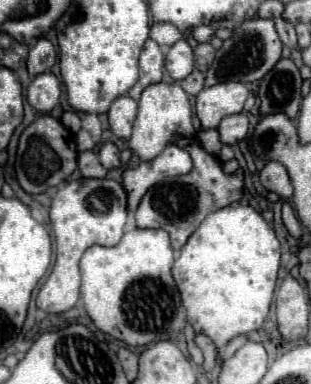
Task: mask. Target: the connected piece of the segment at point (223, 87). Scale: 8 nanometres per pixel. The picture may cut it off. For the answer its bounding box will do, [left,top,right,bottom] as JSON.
[196,81,248,129]

